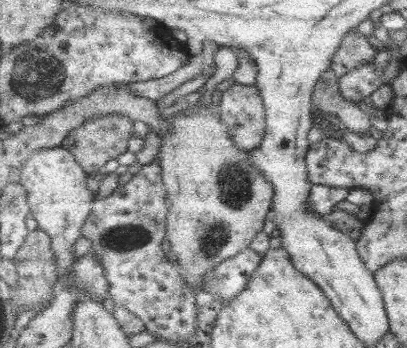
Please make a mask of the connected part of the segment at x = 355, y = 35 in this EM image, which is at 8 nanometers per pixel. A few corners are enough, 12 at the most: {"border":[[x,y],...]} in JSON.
{"border":[[351,31],[334,59],[340,78],[375,62],[369,36]]}

